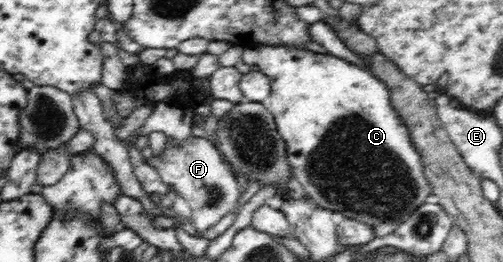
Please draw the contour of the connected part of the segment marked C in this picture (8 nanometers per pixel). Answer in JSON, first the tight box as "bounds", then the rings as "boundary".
{"bounds":[242,45,432,237],"boundary":[[[260,45],[243,51],[242,62],[257,66],[270,81],[270,95],[264,100],[273,115],[277,131],[285,140],[291,175],[303,186],[306,196],[317,205],[369,225],[382,237],[407,220],[432,192],[424,175],[420,154],[409,140],[409,128],[402,123],[390,101],[387,85],[344,59],[314,54],[304,48]]]}

